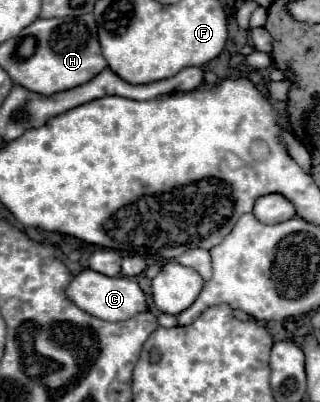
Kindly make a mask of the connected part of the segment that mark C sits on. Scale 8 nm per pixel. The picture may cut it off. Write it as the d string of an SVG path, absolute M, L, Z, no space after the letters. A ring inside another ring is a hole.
M83 270L79 272L73 282L67 288L67 296L85 312L89 312L95 318L107 320L107 322L119 322L119 320L129 320L135 314L147 312L149 304L147 304L147 296L145 292L139 288L139 284L131 278L125 276L103 276L99 272L93 270Z

